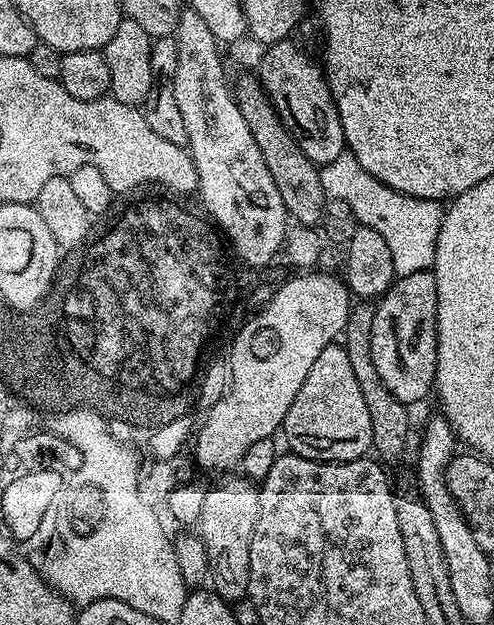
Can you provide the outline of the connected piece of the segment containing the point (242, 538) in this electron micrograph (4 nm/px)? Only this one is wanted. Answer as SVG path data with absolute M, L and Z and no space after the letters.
M252 480L229 481L226 485L217 485L208 490L203 504L202 514L195 526L201 532L201 541L205 544L205 557L209 560L209 569L213 572L212 592L219 594L224 601L236 603L249 596L249 576L251 575L251 535L255 535L255 519L259 519L260 488Z

